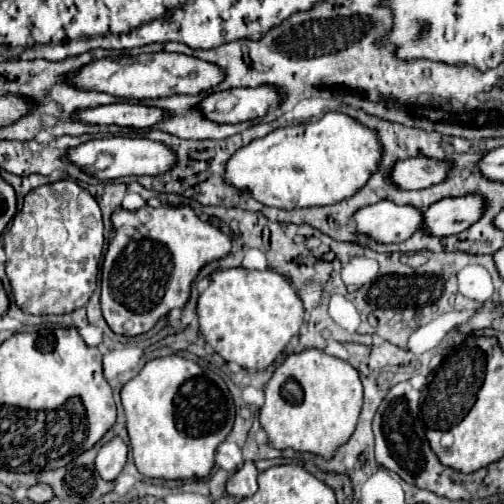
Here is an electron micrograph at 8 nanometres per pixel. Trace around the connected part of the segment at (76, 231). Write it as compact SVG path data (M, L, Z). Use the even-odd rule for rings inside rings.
M58 181L30 191L24 199L22 211L16 213L10 229L4 235L4 249L8 255L6 275L10 279L16 305L30 315L60 315L84 307L96 289L102 247L102 213L96 199L86 189L82 189L74 181Z

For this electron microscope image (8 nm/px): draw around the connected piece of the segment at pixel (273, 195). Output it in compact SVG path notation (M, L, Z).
M326 113L318 121L308 121L300 125L282 127L276 131L270 131L266 137L254 139L252 143L240 147L228 159L224 181L238 191L250 193L256 201L278 207L278 209L298 209L298 207L322 207L340 203L346 197L352 197L358 189L362 189L368 181L368 177L376 171L380 161L380 141L376 131L366 129L356 119L344 115L344 113Z

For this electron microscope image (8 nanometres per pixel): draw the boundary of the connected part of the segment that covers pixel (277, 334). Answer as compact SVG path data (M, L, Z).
M244 267L218 271L210 277L208 289L198 299L198 321L204 341L226 361L234 361L244 369L266 369L286 349L290 339L300 333L304 323L304 307L288 279L272 269L248 271Z

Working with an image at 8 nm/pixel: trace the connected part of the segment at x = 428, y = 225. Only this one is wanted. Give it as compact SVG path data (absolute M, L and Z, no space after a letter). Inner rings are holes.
M466 195L456 199L442 199L428 207L424 215L424 231L436 237L456 235L476 223L484 213L484 199L480 195Z

